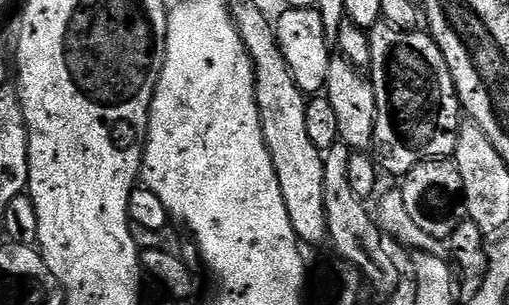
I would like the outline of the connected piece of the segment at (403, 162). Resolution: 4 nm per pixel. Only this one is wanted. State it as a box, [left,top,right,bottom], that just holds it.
[368,20,462,174]

